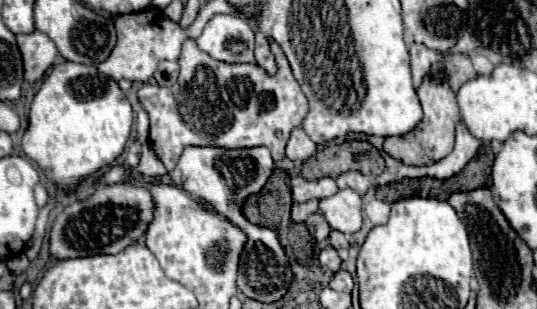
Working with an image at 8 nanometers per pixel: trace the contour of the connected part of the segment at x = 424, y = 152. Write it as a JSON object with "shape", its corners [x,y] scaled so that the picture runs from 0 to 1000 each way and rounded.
{"shape":[[[831,178],[816,204],[804,210],[801,236],[790,249],[786,275],[778,282],[778,320],[790,353],[786,392],[745,443],[719,443],[715,489],[760,534],[804,534],[831,508],[845,476],[845,411],[857,392],[857,359],[849,333],[849,301],[860,269],[886,249],[886,230],[868,178]]]}

